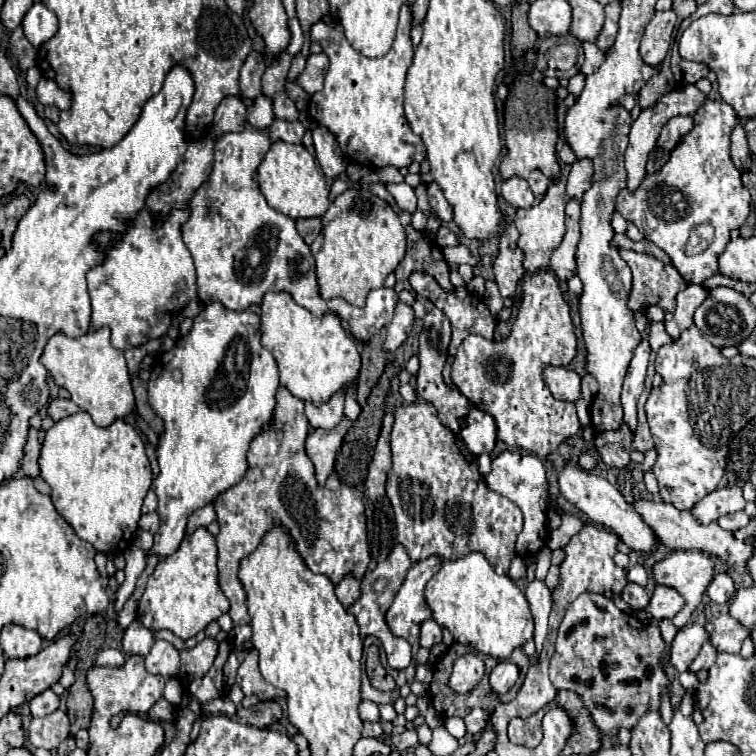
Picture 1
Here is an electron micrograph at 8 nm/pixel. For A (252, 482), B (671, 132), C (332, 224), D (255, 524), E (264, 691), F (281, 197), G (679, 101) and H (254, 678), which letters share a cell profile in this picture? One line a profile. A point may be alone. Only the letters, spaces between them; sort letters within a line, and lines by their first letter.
A D
B
C
E H
F
G

